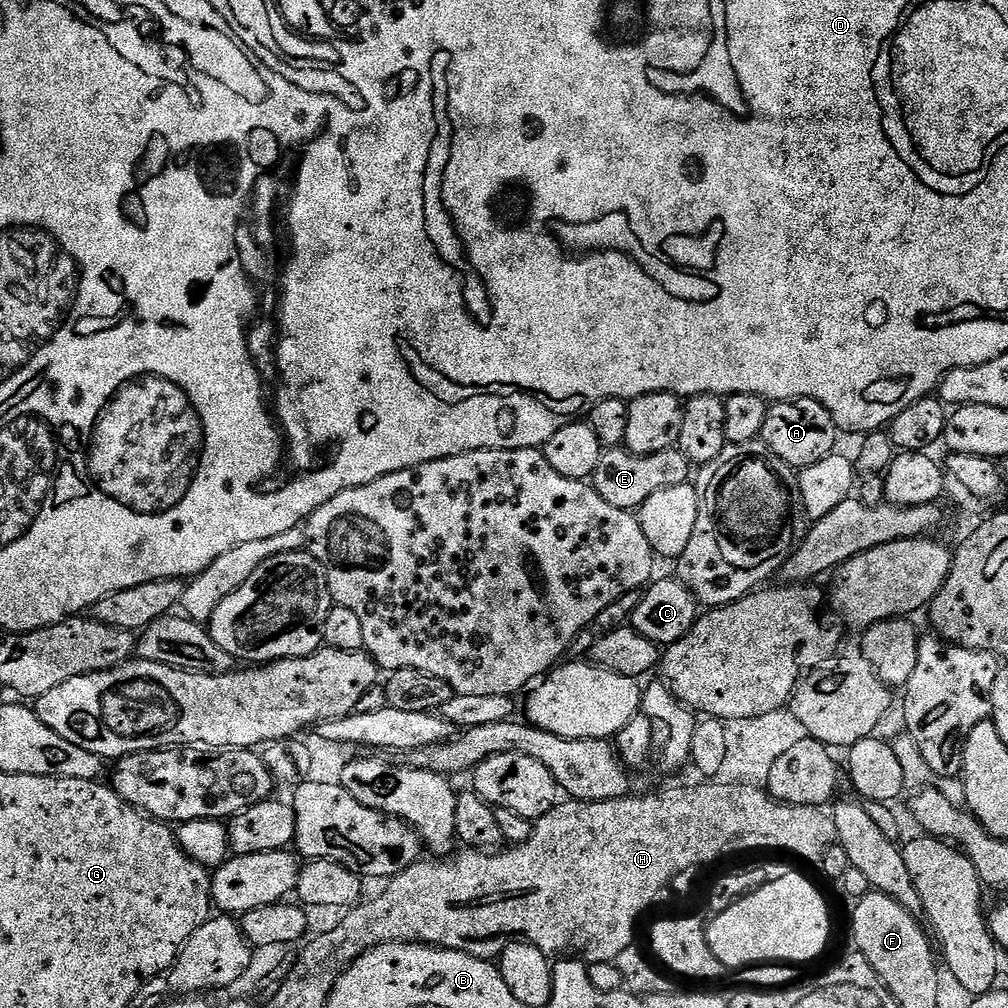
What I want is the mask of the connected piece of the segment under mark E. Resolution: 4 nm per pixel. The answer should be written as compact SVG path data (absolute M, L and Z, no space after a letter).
M627 447L607 449L602 454L602 462L598 462L598 470L590 477L597 494L606 498L610 506L639 509L640 505L650 498L650 494L658 494L658 490L689 483L688 475L694 471L694 465L685 452L679 447L658 450L658 454L643 456L628 451Z

